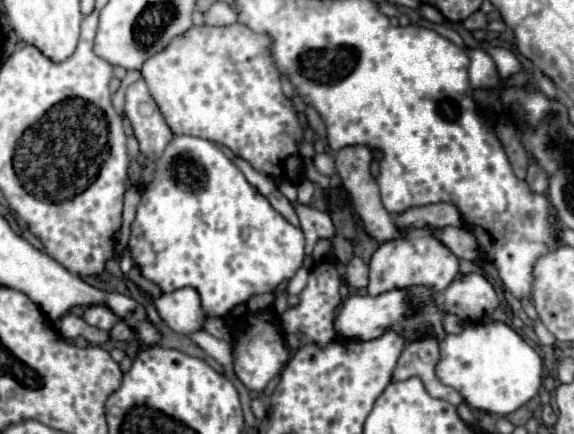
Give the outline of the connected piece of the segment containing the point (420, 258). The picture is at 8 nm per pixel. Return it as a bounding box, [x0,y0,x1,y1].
[369,227,459,297]

